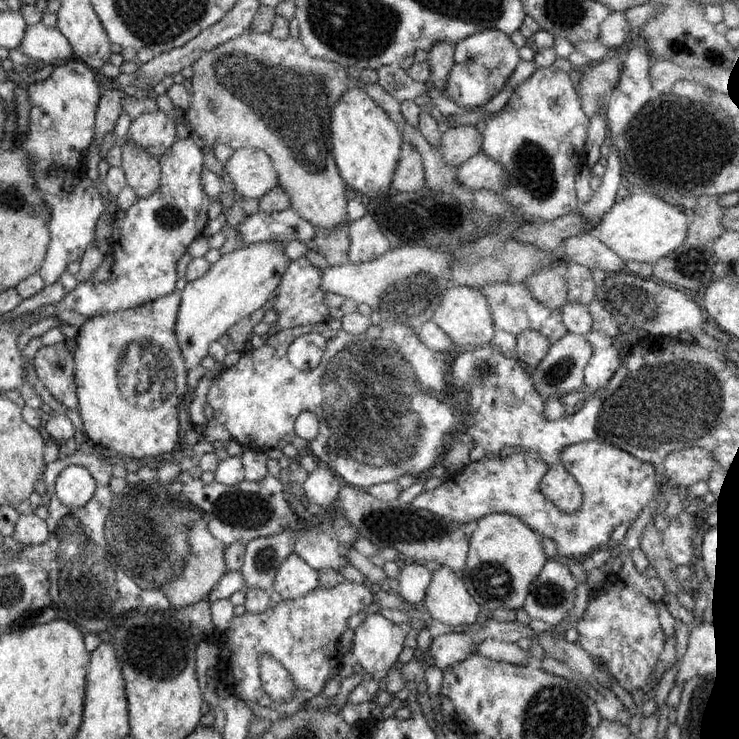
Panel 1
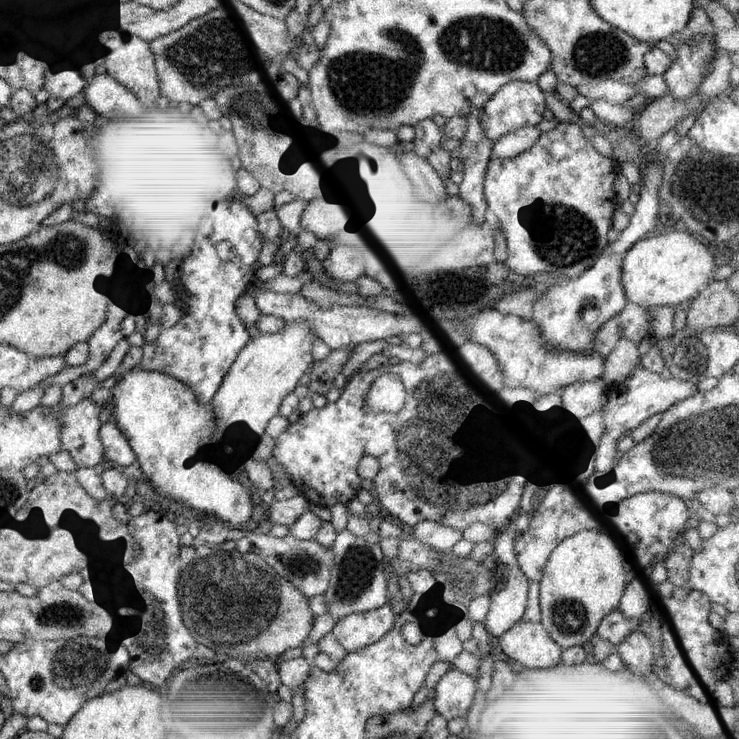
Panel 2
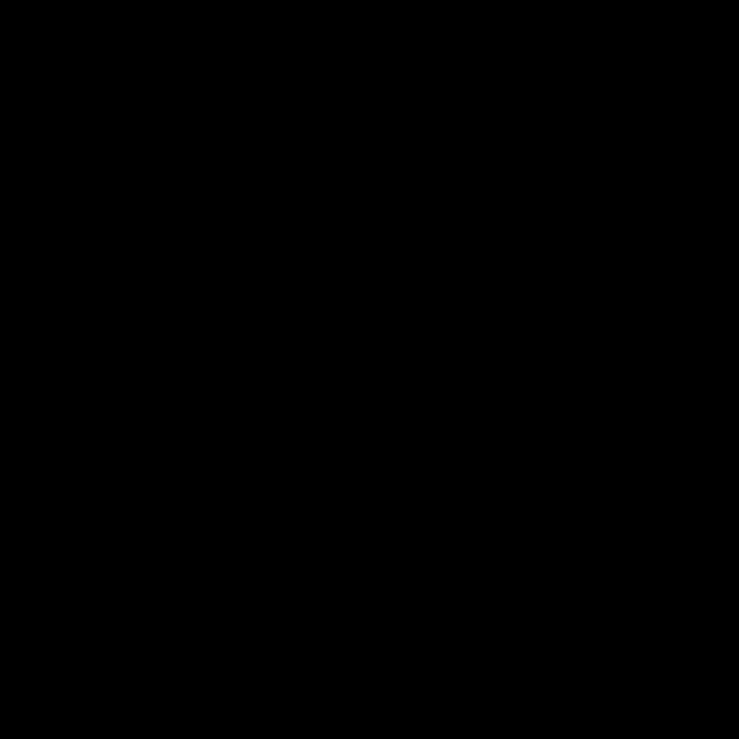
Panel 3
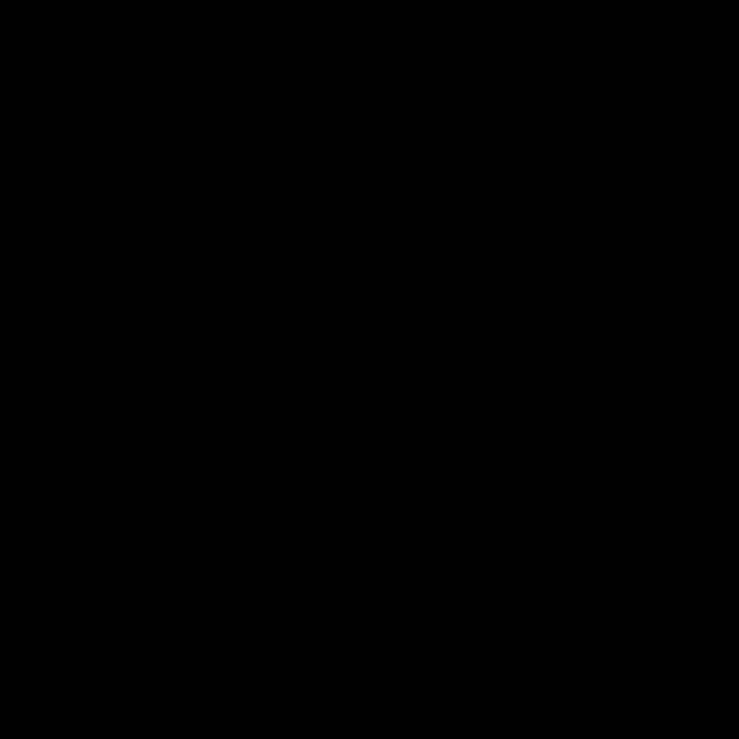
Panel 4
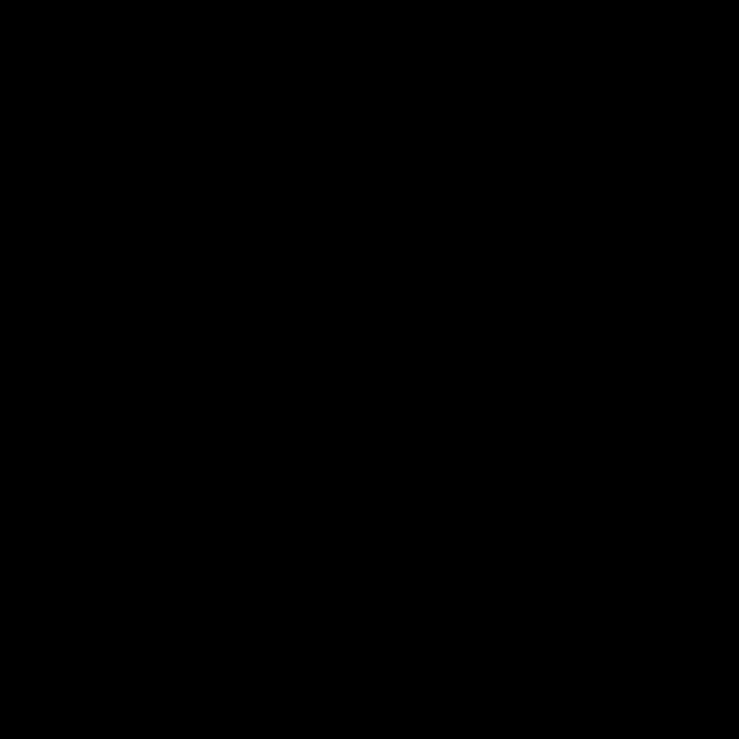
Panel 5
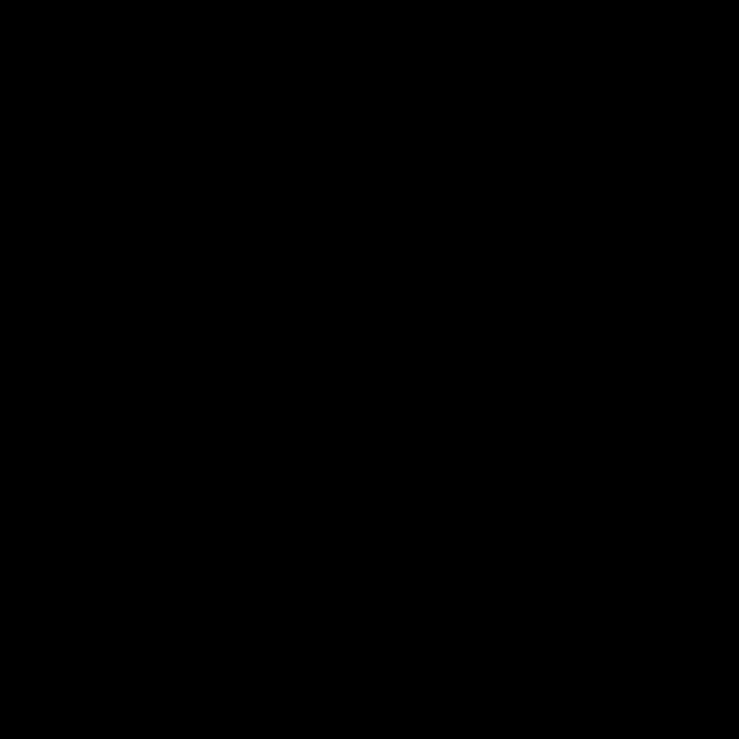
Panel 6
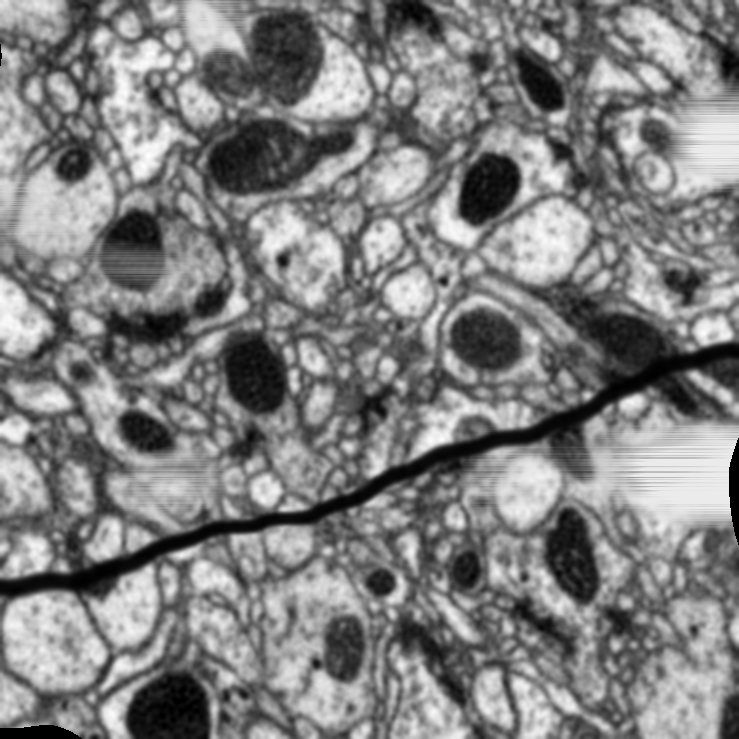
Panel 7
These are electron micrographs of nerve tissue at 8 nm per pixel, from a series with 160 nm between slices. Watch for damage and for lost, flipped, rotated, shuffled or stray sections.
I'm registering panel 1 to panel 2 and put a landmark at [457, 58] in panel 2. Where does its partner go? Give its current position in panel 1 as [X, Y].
[442, 1]

